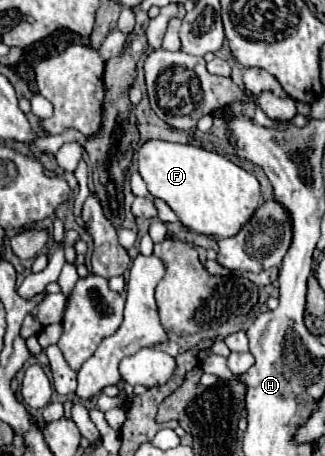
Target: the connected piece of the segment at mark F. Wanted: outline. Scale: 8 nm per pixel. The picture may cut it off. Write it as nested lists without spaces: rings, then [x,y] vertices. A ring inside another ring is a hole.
[[[146,140],[138,150],[138,172],[148,192],[164,200],[178,214],[182,224],[198,234],[216,234],[220,238],[234,236],[260,204],[260,184],[256,176],[200,146]]]

